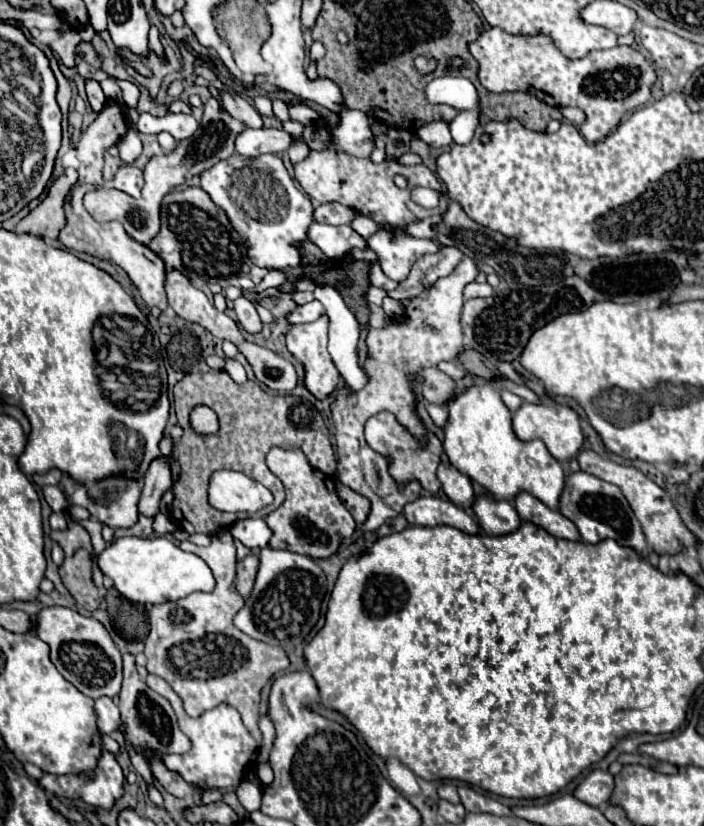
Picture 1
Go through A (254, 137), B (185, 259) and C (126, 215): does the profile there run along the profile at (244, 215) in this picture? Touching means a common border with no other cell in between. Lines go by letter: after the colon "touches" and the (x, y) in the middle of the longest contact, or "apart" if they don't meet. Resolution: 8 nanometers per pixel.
A: touches (257, 155)
B: touches (228, 221)
C: touches (214, 164)

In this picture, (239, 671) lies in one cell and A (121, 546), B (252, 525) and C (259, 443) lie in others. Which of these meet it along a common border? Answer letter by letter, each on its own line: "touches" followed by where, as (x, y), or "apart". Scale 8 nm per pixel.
A: touches (195, 591)
B: touches (231, 534)
C: touches (219, 530)

